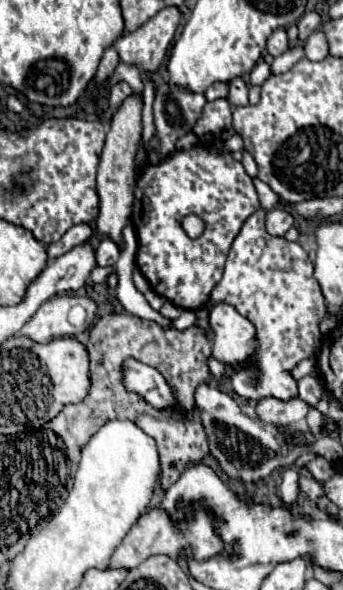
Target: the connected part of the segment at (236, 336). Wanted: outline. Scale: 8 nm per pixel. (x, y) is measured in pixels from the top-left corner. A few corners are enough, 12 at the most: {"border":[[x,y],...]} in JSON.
{"border":[[213,305],[211,355],[237,367],[257,351],[255,327],[233,305]]}

